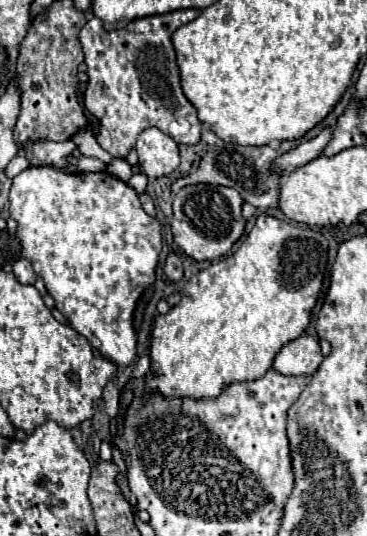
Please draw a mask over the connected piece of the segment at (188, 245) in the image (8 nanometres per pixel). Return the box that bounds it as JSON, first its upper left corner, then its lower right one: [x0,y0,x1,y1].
[170,184,246,262]

